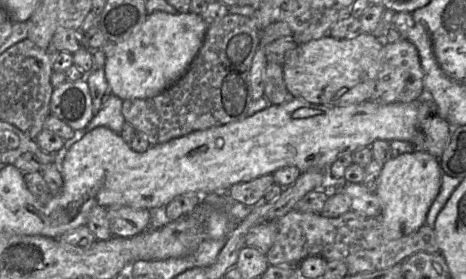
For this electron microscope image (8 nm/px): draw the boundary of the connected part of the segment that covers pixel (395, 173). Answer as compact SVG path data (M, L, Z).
M413 151L391 157L382 165L375 194L382 206L380 220L392 238L410 235L426 225L427 213L439 194L443 173L439 160L427 151Z

